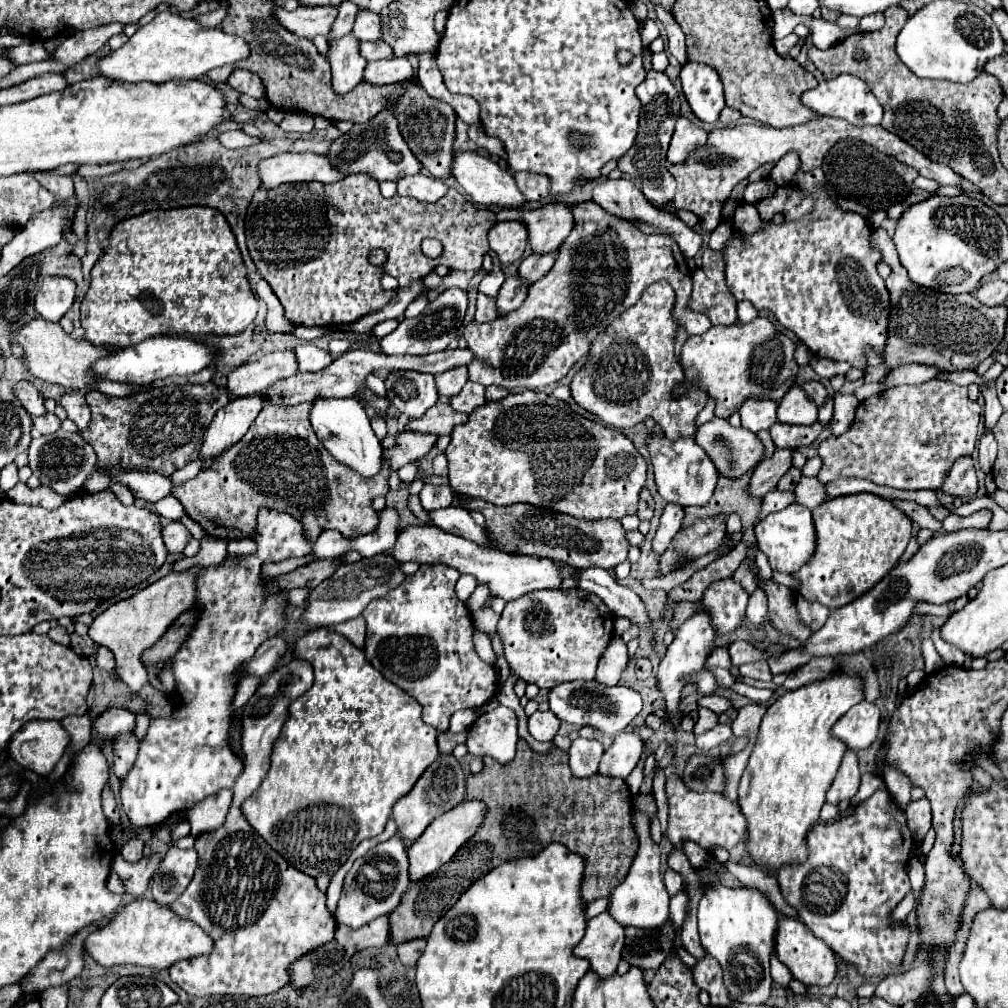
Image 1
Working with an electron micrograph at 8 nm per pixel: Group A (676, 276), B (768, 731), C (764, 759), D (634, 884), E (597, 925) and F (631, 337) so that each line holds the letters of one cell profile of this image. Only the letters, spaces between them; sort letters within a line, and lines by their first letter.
A
B C
D
E
F

